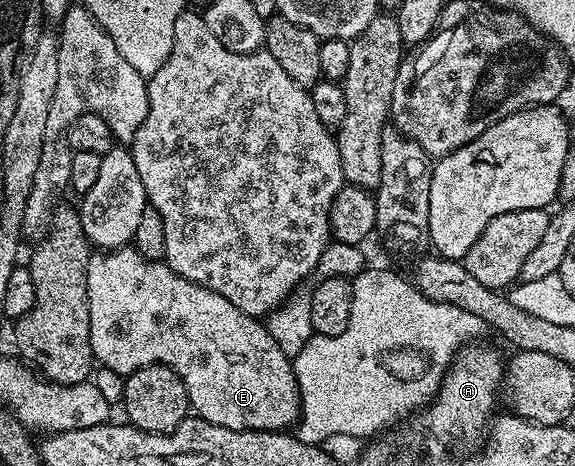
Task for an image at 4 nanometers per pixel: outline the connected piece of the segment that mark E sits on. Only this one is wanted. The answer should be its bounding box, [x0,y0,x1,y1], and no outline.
[87,247,301,431]

